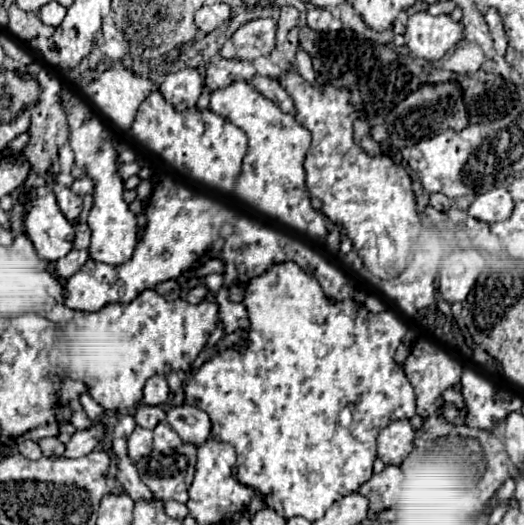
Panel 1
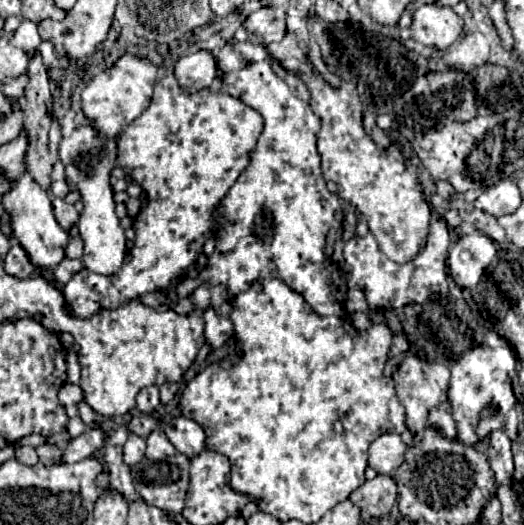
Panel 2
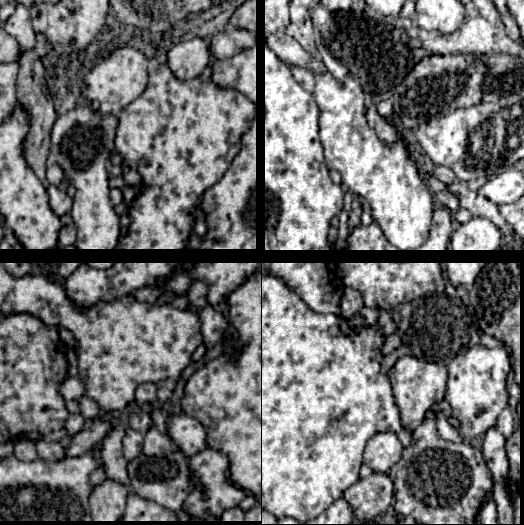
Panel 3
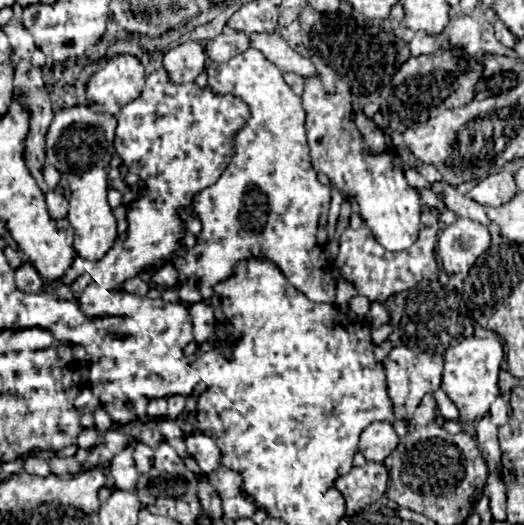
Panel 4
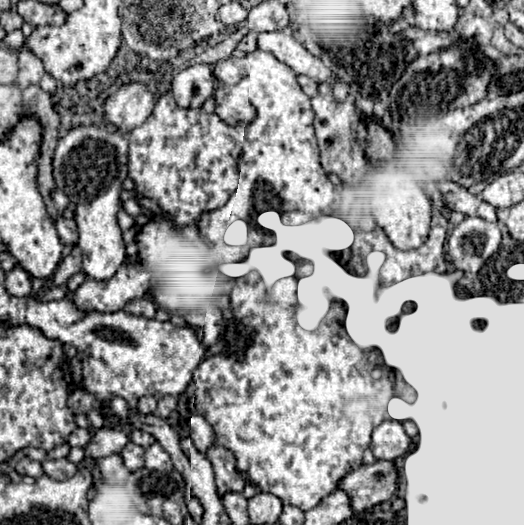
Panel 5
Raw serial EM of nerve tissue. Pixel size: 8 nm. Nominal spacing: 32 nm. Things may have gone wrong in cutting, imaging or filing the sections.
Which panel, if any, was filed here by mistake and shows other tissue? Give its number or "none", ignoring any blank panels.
none

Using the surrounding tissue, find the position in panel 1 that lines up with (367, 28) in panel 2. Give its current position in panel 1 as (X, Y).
(360, 37)

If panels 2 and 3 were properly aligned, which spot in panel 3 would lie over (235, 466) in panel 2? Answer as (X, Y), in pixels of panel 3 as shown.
(233, 462)

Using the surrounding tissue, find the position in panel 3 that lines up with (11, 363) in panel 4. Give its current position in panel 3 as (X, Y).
(0, 348)

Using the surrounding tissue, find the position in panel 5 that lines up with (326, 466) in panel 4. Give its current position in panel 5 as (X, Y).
(335, 466)

